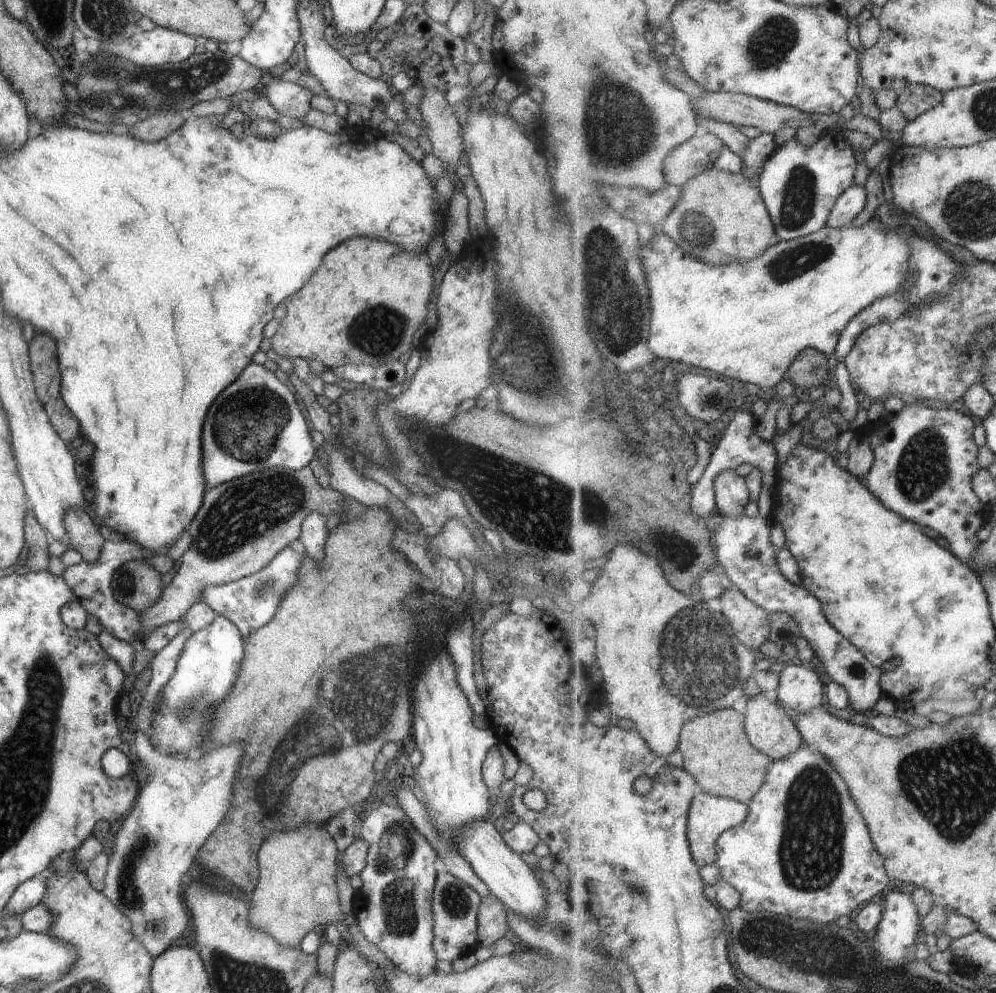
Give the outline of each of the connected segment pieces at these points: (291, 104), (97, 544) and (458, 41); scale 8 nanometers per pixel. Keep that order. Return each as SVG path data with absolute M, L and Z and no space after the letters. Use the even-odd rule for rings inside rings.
M268 76L263 85L263 92L259 96L263 97L279 115L298 119L311 109L311 91L275 76Z
M68 509L63 517L63 526L69 537L71 548L79 552L85 562L97 560L105 540L99 535L99 527L87 512Z
M406 5L403 14L387 28L379 30L373 40L369 43L366 53L375 60L383 60L387 55L393 60L393 66L404 66L399 68L403 70L409 78L414 80L415 85L421 87L432 87L437 89L440 93L446 93L453 85L460 84L465 88L473 88L469 83L469 76L467 73L470 69L470 64L465 61L463 57L464 40L461 37L449 34L447 27L444 24L432 21L424 11L423 5Z

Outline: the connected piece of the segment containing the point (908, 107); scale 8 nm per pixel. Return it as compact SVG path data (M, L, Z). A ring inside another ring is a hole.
M909 85L898 95L897 108L913 122L923 113L934 109L943 102L945 94L927 85Z

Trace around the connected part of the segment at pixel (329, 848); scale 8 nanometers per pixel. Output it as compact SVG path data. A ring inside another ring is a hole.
M301 823L293 830L273 832L259 848L258 881L252 890L248 921L285 946L298 946L310 931L326 924L345 924L336 887L335 841L323 825Z

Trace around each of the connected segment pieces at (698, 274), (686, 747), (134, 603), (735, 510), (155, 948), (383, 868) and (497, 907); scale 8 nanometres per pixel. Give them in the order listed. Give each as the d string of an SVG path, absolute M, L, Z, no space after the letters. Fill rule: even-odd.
M871 218L861 227L832 229L825 226L816 233L792 241L781 241L775 246L770 246L763 254L753 260L731 262L727 266L709 266L709 264L685 254L668 234L656 229L650 241L640 248L642 265L647 275L648 293L651 294L652 317L650 318L649 348L659 358L659 362L665 360L672 363L684 362L689 366L713 370L717 374L723 374L731 380L738 380L740 383L751 382L765 391L769 390L773 386L777 386L779 382L783 382L783 379L788 378L788 370L792 362L807 347L817 349L826 354L827 358L831 358L831 354L837 348L837 342L849 324L849 320L853 320L855 314L859 314L863 308L867 308L877 299L891 296L902 289L906 274L909 272L911 255L912 250L908 239L904 237L902 232L883 227L877 218Z
M732 708L719 709L686 722L678 750L683 756L684 769L696 778L703 792L745 804L765 784L773 762L750 741L746 733L745 715Z
M145 560L125 561L113 571L113 596L137 613L144 611L160 596L160 576Z
M735 469L722 472L715 481L716 509L720 516L743 519L751 494L745 484L745 478Z
M127 720L127 727L135 729L133 732L132 754L146 769L146 781L139 787L134 805L130 808L123 825L114 838L112 852L108 853L108 865L104 874L104 887L100 892L112 902L130 922L132 935L143 945L143 948L152 956L162 953L170 947L179 934L187 926L187 912L185 902L179 890L181 876L193 864L195 852L207 840L207 836L217 828L222 821L229 802L231 802L231 786L235 778L237 764L241 760L243 744L231 742L227 746L219 746L211 752L185 758L181 756L162 755L149 742L148 734L141 732Z
M384 801L373 809L362 821L360 832L361 839L367 843L366 865L358 874L361 886L353 893L353 911L358 928L363 936L371 944L381 949L395 967L399 967L404 973L423 976L435 969L435 953L431 941L432 910L431 893L436 881L433 860L436 850L429 841L412 825L405 811L396 805Z
M491 893L482 897L476 912L477 946L487 948L508 929L504 904Z

